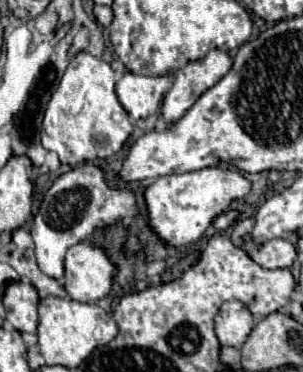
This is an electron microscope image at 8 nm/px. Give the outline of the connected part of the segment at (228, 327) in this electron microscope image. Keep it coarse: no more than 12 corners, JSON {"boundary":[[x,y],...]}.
{"boundary":[[225,302],[215,316],[221,346],[241,348],[253,318],[241,302]]}

